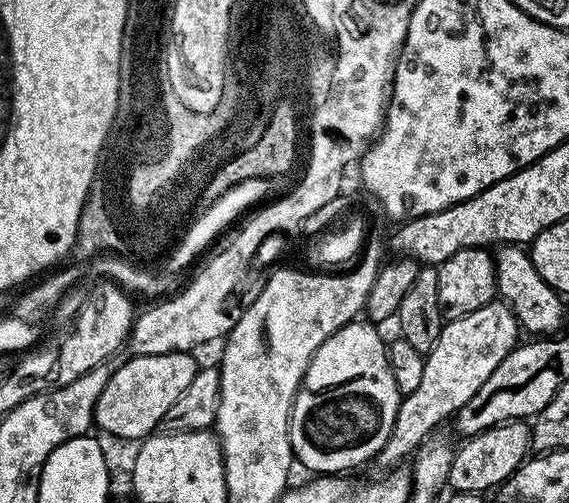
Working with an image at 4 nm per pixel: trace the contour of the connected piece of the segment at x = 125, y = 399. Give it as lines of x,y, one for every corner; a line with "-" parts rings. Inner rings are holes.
172,351
165,355
125,358
125,363
111,372
109,383
98,397
95,426
116,439
147,439
163,424
170,405
174,405
178,397
186,393
190,381
194,381
198,370
195,357
186,351

